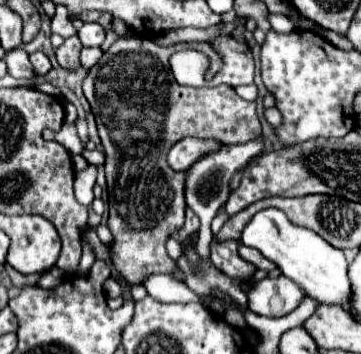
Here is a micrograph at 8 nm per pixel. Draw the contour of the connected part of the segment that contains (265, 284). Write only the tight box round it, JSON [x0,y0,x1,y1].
[248,276,306,318]

